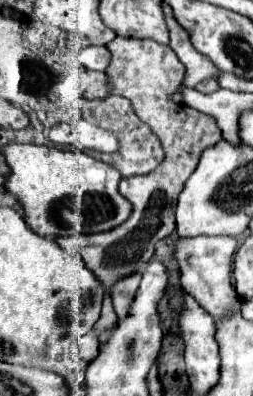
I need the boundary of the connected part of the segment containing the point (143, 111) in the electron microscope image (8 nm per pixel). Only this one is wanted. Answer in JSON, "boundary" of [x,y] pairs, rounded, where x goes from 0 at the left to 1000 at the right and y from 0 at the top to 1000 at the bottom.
{"boundary":[[[455,93],[423,114],[423,124],[439,129],[439,159],[423,169],[423,189],[439,194],[447,235],[502,245],[526,260],[542,295],[573,306],[605,326],[605,336],[636,351],[636,366],[652,376],[652,407],[581,442],[502,447],[478,457],[470,467],[478,492],[526,513],[526,543],[486,568],[423,588],[328,593],[336,598],[328,654],[415,735],[407,785],[375,836],[312,856],[312,886],[336,912],[360,912],[383,902],[391,841],[423,826],[447,826],[462,811],[447,765],[431,755],[431,735],[447,715],[565,684],[613,639],[613,614],[692,583],[692,513],[708,487],[723,482],[731,457],[771,432],[794,386],[818,371],[874,356],[874,326],[858,321],[858,306],[834,290],[810,290],[723,260],[676,255],[676,240],[723,210],[731,164],[708,159],[692,129],[668,114],[628,114],[621,104],[597,104],[597,98]]]}

